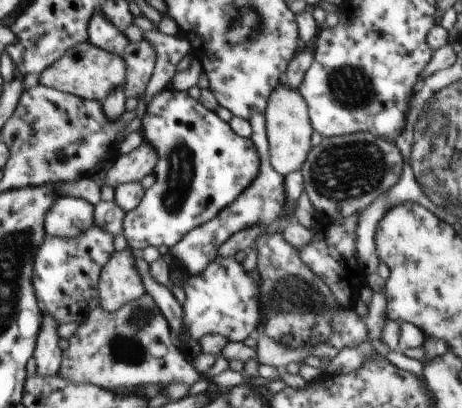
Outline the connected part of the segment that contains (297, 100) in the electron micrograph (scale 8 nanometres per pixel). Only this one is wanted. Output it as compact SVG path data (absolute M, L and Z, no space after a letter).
M284 79L271 93L266 108L266 135L269 143L269 161L277 173L285 178L289 173L301 170L307 155L311 152L313 129L309 122L307 103L297 89L285 85Z

